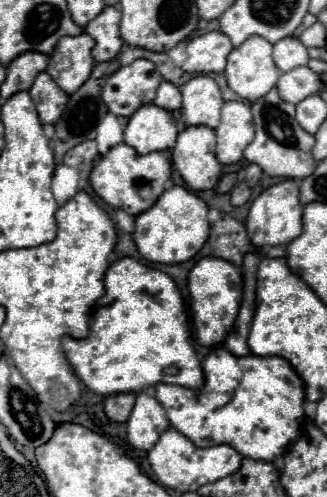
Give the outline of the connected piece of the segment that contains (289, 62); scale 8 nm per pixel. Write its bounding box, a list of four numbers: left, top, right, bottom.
[274,36,308,72]

